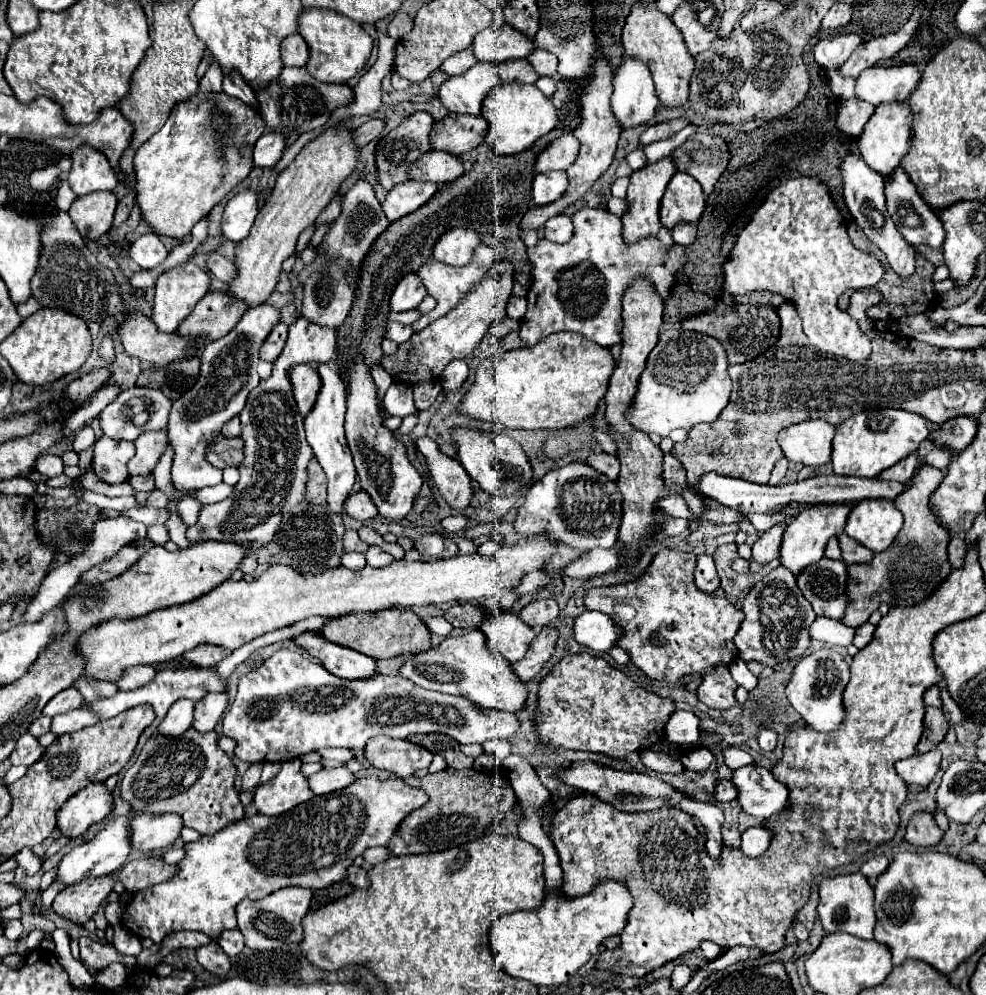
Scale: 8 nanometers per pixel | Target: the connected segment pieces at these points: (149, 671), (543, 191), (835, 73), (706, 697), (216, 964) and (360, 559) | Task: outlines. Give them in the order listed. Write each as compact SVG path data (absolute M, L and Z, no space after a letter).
M135 665L135 667L125 669L123 677L117 681L117 687L121 691L131 691L131 689L139 689L139 687L147 685L153 679L155 679L155 667L151 667L151 665Z
M551 171L539 173L533 181L533 203L535 205L549 205L557 201L567 189L567 175L565 171Z
M839 67L837 69L831 69L827 75L829 75L829 89L837 97L851 99L855 95L855 81L857 81L855 77L845 77Z
M715 667L711 673L707 673L697 689L699 699L713 709L731 709L737 705L735 699L737 683L733 681L727 667Z
M211 941L211 943L197 949L197 961L207 971L211 971L215 975L225 975L231 969L231 961L229 961L227 953L215 941Z
M343 553L343 567L351 569L351 571L359 571L365 565L367 565L365 555L361 555L361 553Z

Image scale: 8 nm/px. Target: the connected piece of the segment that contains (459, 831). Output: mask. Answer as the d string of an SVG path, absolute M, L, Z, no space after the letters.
M443 769L425 777L407 777L407 785L427 791L429 803L413 811L401 825L397 835L387 845L393 855L411 855L411 853L431 853L459 847L471 841L481 839L489 833L489 827L497 825L507 811L517 803L515 791L503 771L497 773L479 773L475 769Z

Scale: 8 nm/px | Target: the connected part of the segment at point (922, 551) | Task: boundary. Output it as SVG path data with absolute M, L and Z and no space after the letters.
M919 465L911 477L911 483L899 497L895 497L897 509L903 513L905 523L895 541L891 543L891 549L885 549L883 553L875 553L871 563L865 565L849 565L849 583L847 593L851 597L851 603L847 605L845 617L841 619L849 627L861 627L869 615L879 609L881 603L887 603L889 607L909 607L917 605L927 599L941 583L949 577L953 571L949 559L947 559L947 543L949 543L949 531L939 523L935 517L929 497L943 481L945 473L933 465Z

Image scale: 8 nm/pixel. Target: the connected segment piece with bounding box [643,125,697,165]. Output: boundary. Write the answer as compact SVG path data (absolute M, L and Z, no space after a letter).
M687 125L685 129L681 129L677 135L669 137L669 139L663 139L663 141L657 141L657 143L651 143L651 145L645 145L643 151L645 151L645 155L647 155L647 165L653 165L653 163L657 163L659 159L671 155L671 151L677 149L677 147L679 147L687 137L691 137L695 131L697 131L697 129L695 129L693 125Z

